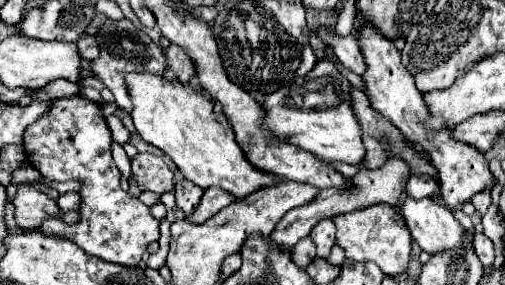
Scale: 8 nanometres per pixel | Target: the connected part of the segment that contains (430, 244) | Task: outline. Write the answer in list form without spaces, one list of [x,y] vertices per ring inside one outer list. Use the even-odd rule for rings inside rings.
[[[406,197],[400,213],[410,237],[420,245],[422,251],[434,255],[438,251],[462,249],[464,227],[442,203],[434,199],[416,201]]]

